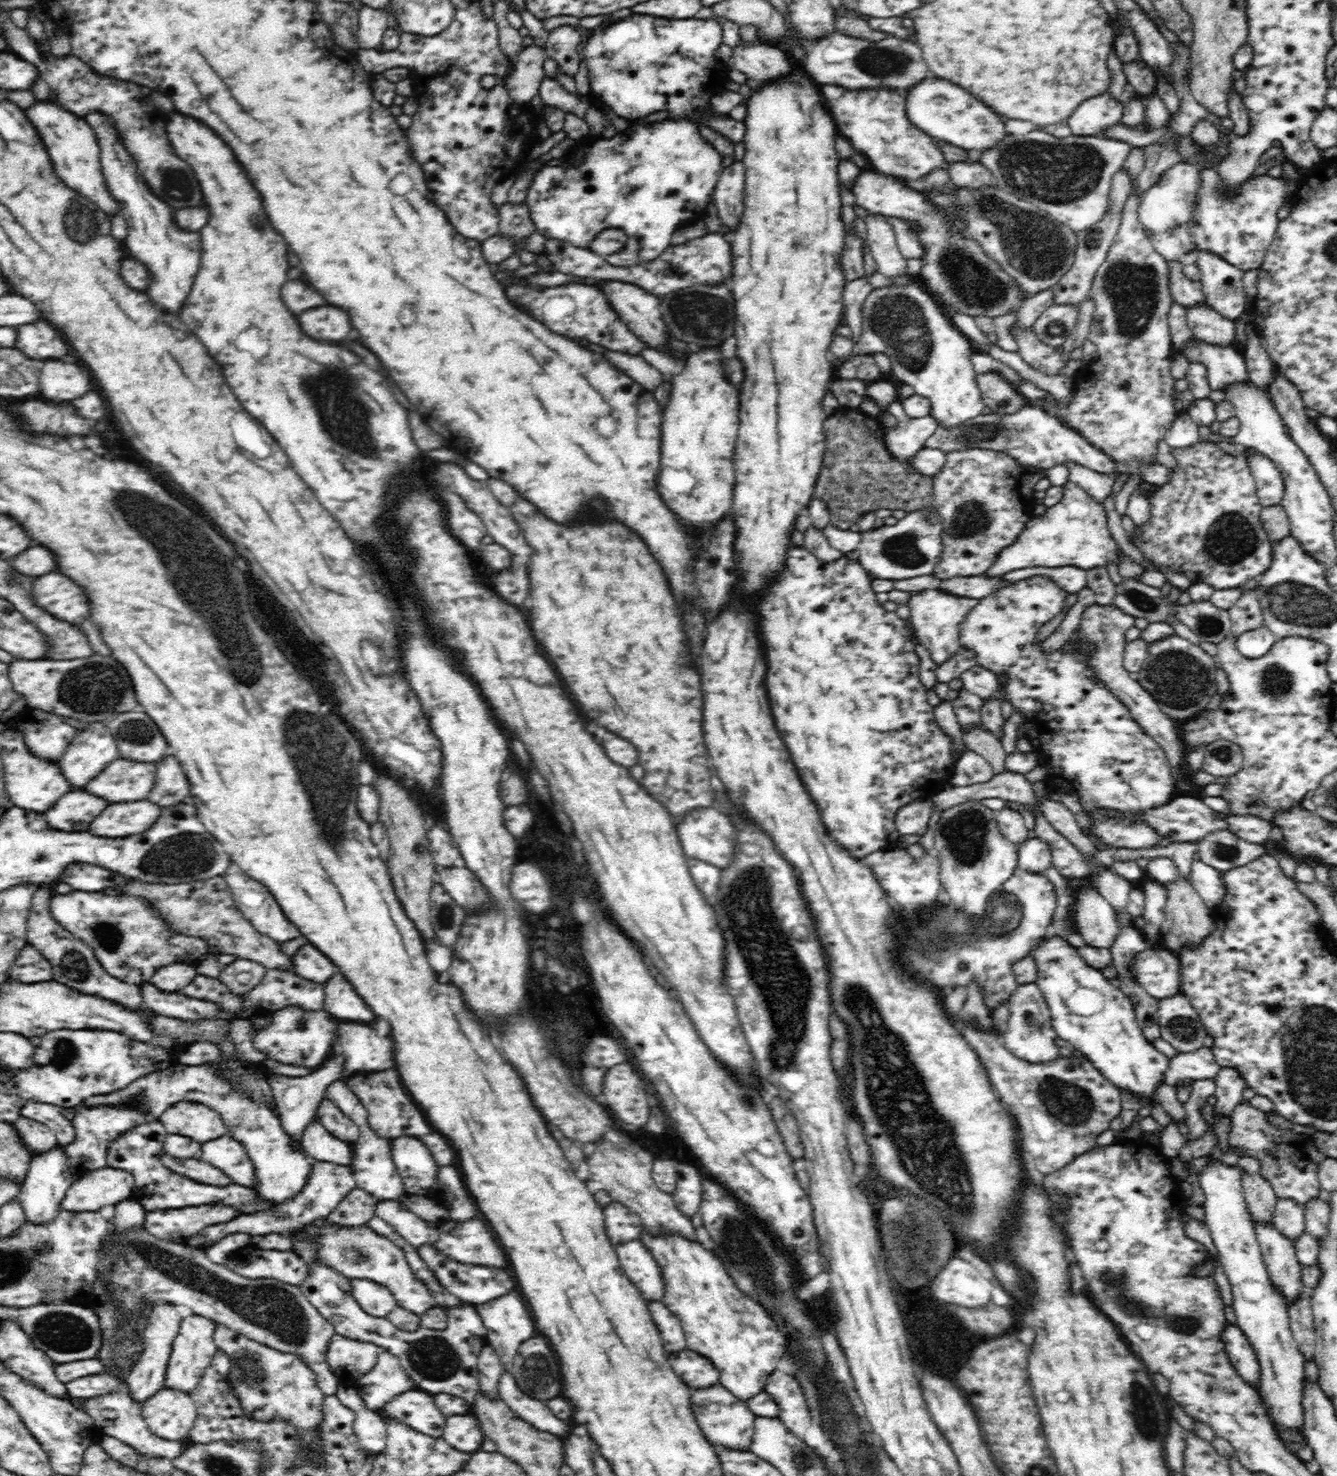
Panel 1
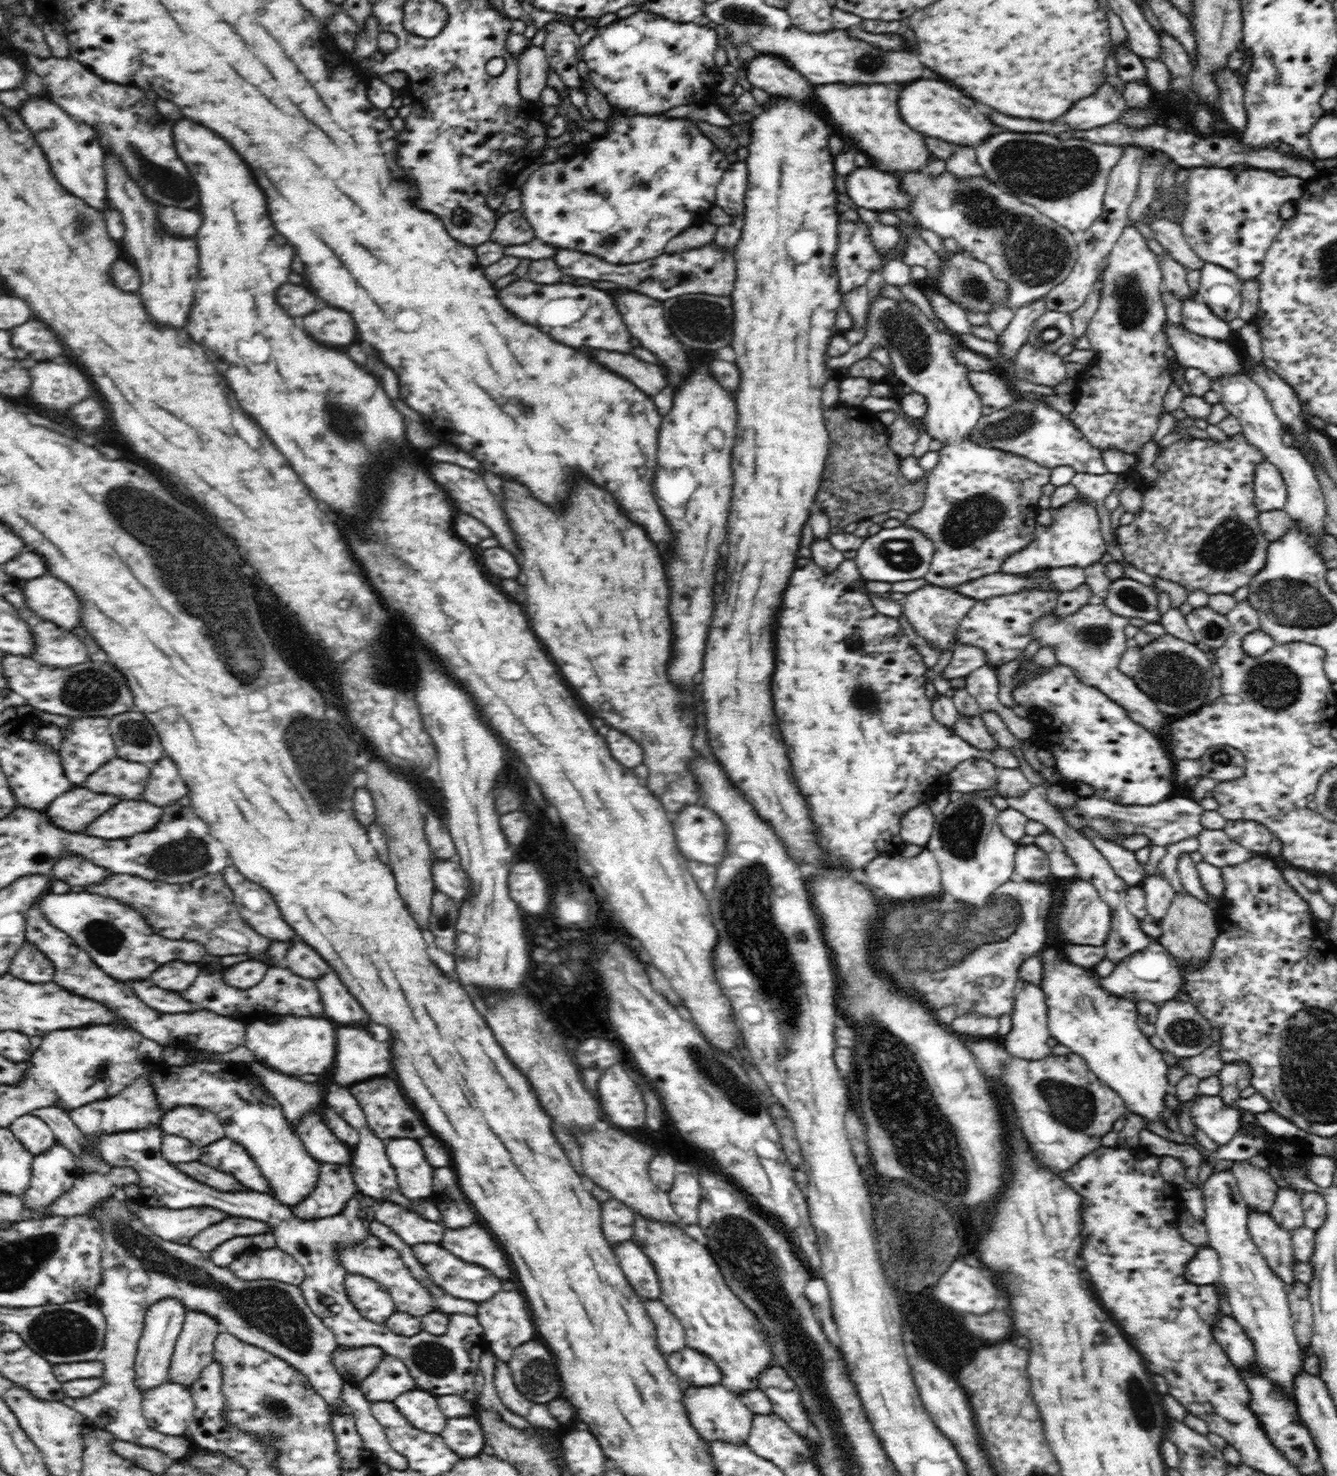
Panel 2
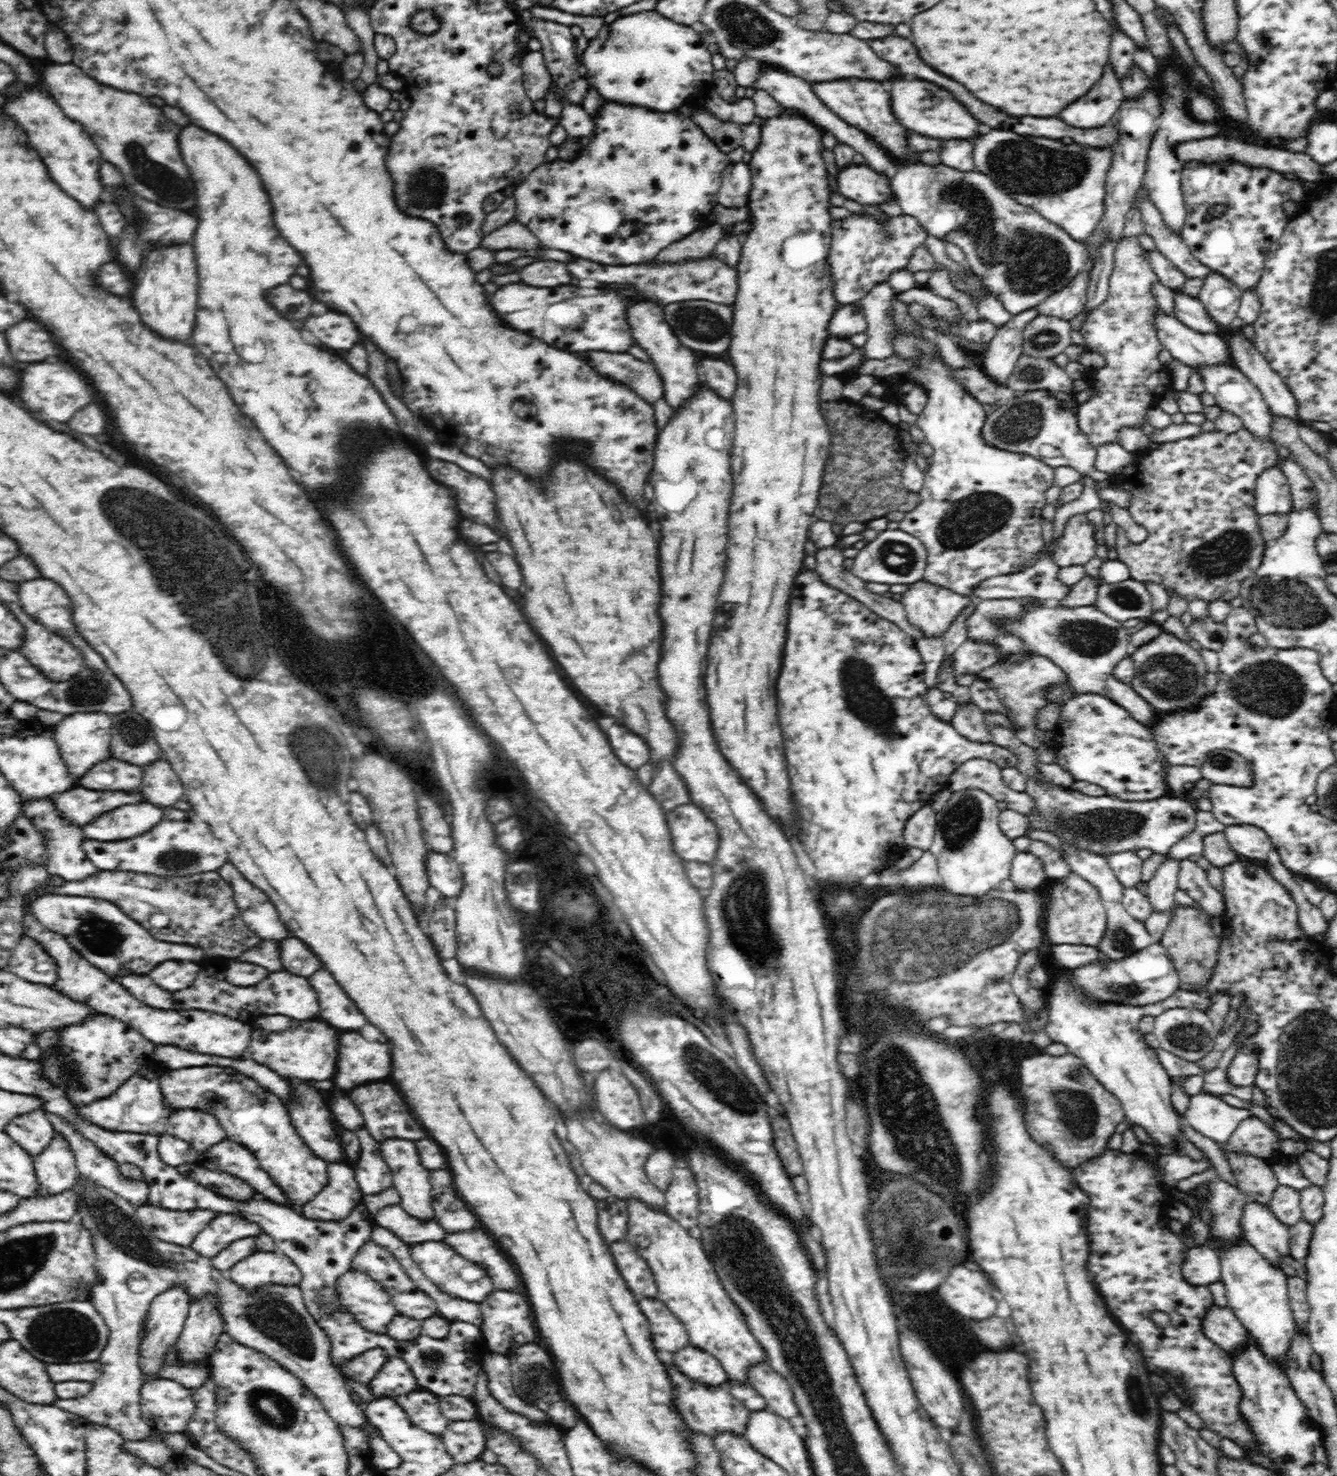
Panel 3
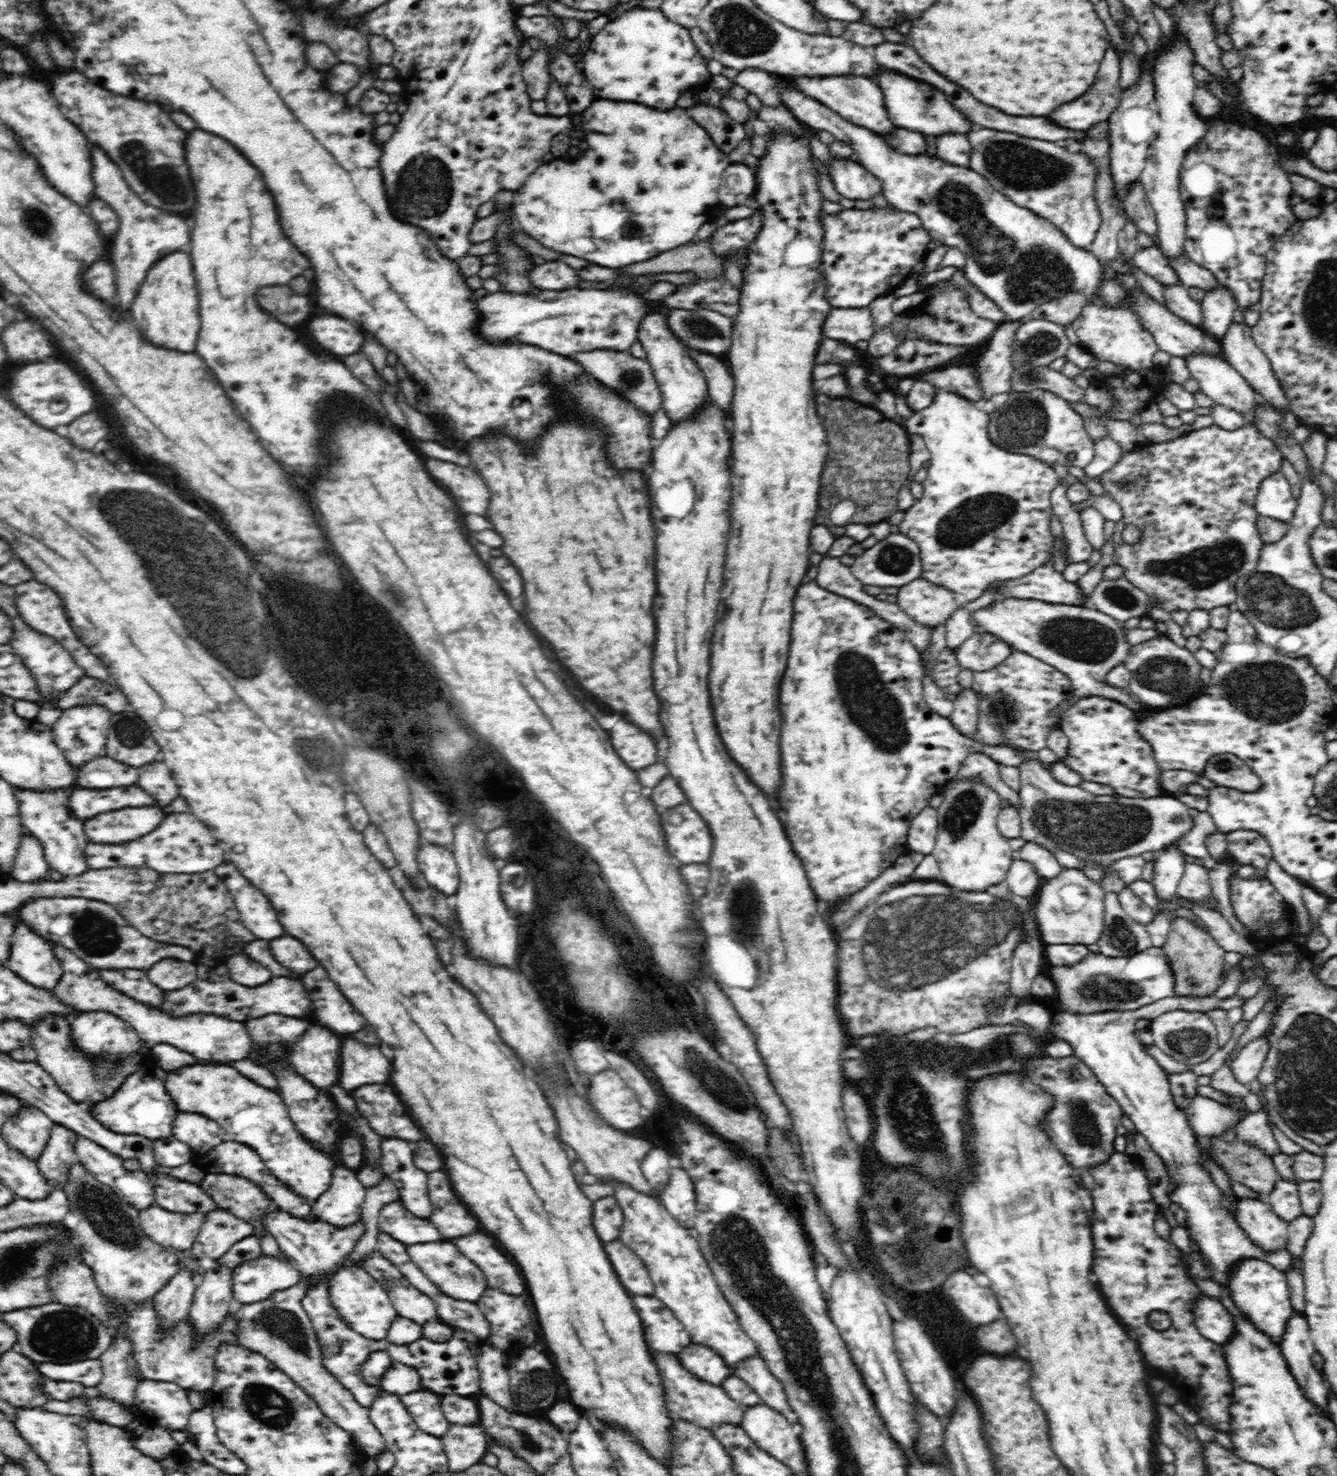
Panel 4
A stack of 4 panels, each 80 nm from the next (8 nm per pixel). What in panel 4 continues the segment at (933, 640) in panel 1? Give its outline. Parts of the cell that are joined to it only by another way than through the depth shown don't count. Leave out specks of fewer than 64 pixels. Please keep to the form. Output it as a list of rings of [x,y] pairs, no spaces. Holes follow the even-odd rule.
[[[918,578],[900,587],[897,605],[914,621],[934,628],[950,618],[960,608],[954,593],[942,586]]]

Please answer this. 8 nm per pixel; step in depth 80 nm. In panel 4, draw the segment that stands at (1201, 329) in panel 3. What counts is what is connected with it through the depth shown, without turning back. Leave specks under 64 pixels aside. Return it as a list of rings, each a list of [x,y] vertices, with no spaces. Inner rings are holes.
[[[1182,284],[1165,285],[1163,290],[1165,303],[1170,312],[1178,315],[1182,320],[1203,328],[1200,300],[1195,300],[1188,294],[1188,289]]]

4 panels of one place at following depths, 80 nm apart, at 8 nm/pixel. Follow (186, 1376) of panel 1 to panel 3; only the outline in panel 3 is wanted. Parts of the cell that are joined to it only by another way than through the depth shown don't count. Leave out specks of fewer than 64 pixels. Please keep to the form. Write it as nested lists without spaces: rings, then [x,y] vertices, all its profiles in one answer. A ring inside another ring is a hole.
[[[210,1293],[196,1297],[190,1303],[184,1328],[175,1344],[180,1363],[208,1362],[209,1356],[214,1352],[218,1338],[225,1332],[224,1320],[222,1320],[218,1306],[220,1306],[218,1297],[210,1295]]]

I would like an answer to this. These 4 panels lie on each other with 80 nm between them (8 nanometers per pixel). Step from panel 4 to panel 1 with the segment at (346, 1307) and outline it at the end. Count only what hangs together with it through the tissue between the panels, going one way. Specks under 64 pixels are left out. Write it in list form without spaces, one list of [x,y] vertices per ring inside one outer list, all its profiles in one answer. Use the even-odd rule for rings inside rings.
[[[352,1279],[352,1296],[370,1316],[387,1317],[397,1306],[394,1295],[385,1286],[368,1279]]]

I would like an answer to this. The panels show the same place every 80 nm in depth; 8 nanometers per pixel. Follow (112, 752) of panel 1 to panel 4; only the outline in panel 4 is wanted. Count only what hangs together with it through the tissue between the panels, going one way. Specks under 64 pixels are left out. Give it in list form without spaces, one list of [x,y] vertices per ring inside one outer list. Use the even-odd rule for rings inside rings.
[[[82,705],[62,710],[62,716],[54,722],[52,734],[55,743],[72,766],[82,766],[86,760],[105,756],[107,730],[113,712],[100,705]]]

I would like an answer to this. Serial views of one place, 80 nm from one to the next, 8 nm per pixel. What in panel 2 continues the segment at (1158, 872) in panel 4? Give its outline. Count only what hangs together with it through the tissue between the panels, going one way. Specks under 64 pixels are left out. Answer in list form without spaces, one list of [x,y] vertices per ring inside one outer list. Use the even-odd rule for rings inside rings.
[[[1156,872],[1155,875],[1146,876],[1140,887],[1146,895],[1146,908],[1148,909],[1149,916],[1157,924],[1166,916],[1170,902],[1174,898],[1175,890],[1166,879],[1167,876]]]

